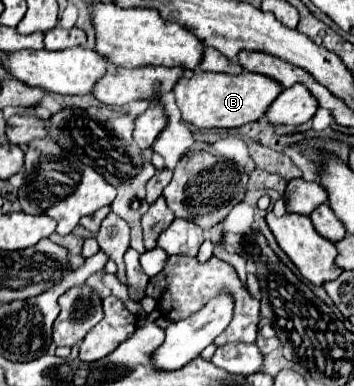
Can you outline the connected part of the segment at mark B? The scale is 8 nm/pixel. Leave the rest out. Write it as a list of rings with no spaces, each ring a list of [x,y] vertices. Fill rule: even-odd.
[[[186,72],[172,88],[176,104],[182,112],[182,120],[194,124],[200,130],[210,128],[240,128],[248,122],[256,122],[266,114],[266,108],[282,92],[276,80],[262,74],[242,72],[238,76],[216,74],[216,72]]]

